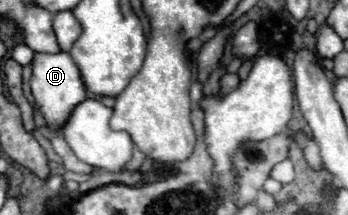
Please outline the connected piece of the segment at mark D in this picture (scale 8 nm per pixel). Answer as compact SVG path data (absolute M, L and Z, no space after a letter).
M36 52L34 60L32 60L30 86L32 86L32 94L36 98L36 106L42 110L42 114L52 130L62 126L68 120L72 108L86 98L80 70L76 68L76 62L70 58L68 52L56 52L56 54Z

